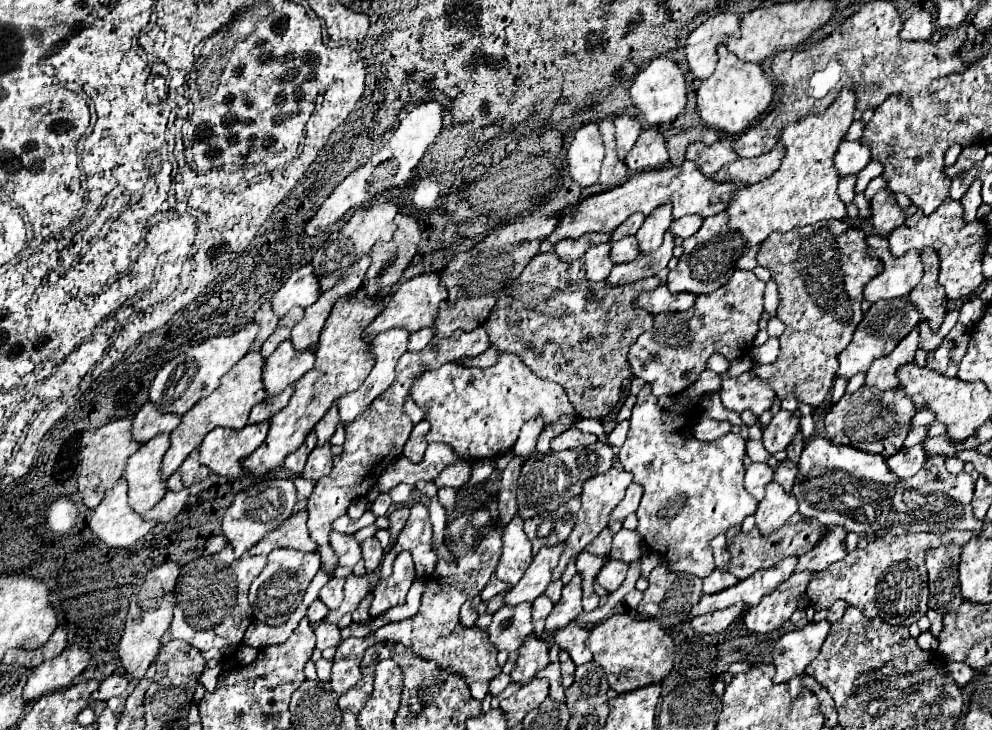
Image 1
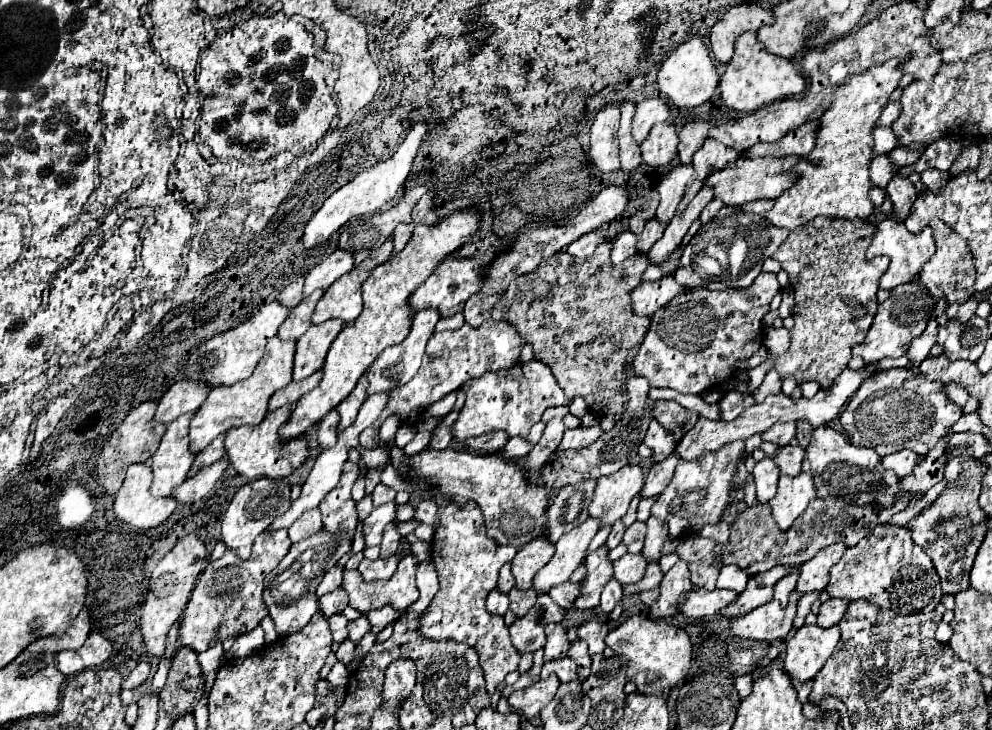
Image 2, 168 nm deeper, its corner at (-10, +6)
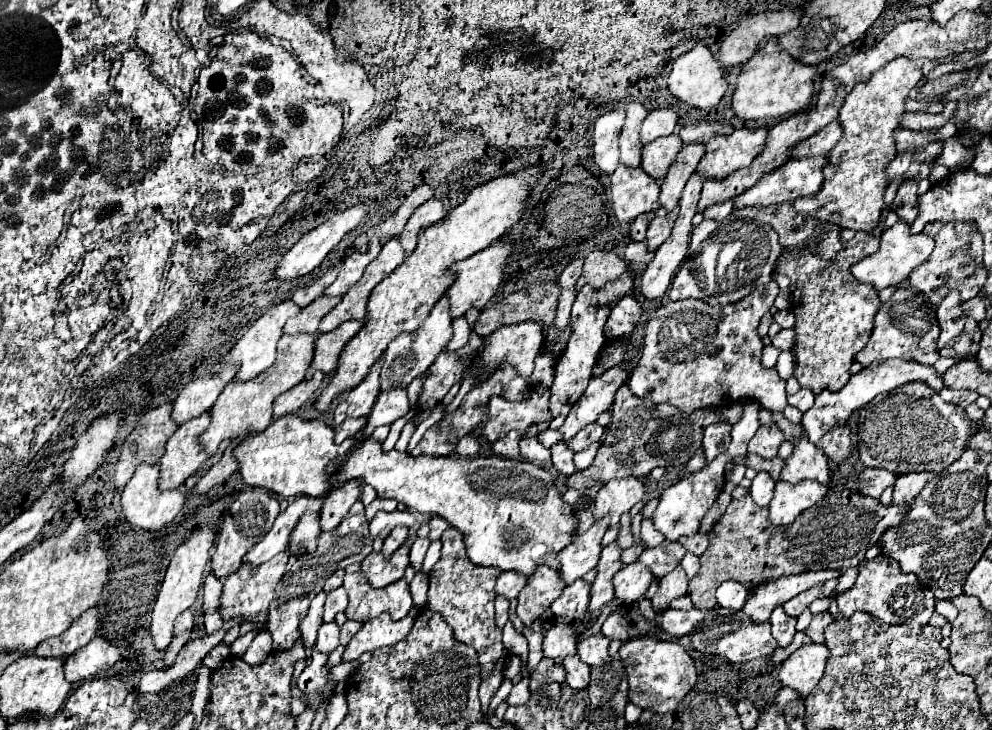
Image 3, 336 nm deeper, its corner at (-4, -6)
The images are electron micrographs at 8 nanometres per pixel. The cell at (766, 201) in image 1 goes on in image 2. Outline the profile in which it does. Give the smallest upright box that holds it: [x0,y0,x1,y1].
[766,60,902,230]

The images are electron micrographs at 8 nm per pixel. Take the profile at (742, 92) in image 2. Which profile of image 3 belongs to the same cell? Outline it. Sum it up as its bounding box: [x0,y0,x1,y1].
[732,38,816,120]

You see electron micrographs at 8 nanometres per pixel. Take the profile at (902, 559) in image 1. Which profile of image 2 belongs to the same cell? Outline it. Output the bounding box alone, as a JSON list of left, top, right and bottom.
[826,524,942,614]

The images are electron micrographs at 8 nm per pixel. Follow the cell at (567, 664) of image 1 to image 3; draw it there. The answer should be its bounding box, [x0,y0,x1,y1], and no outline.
[564,656,590,690]

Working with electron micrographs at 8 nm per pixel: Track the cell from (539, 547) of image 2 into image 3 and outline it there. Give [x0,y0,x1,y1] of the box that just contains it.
[516,566,564,628]

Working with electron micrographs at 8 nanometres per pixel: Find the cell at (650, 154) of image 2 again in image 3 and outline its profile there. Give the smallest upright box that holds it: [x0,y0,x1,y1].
[642,134,682,180]

